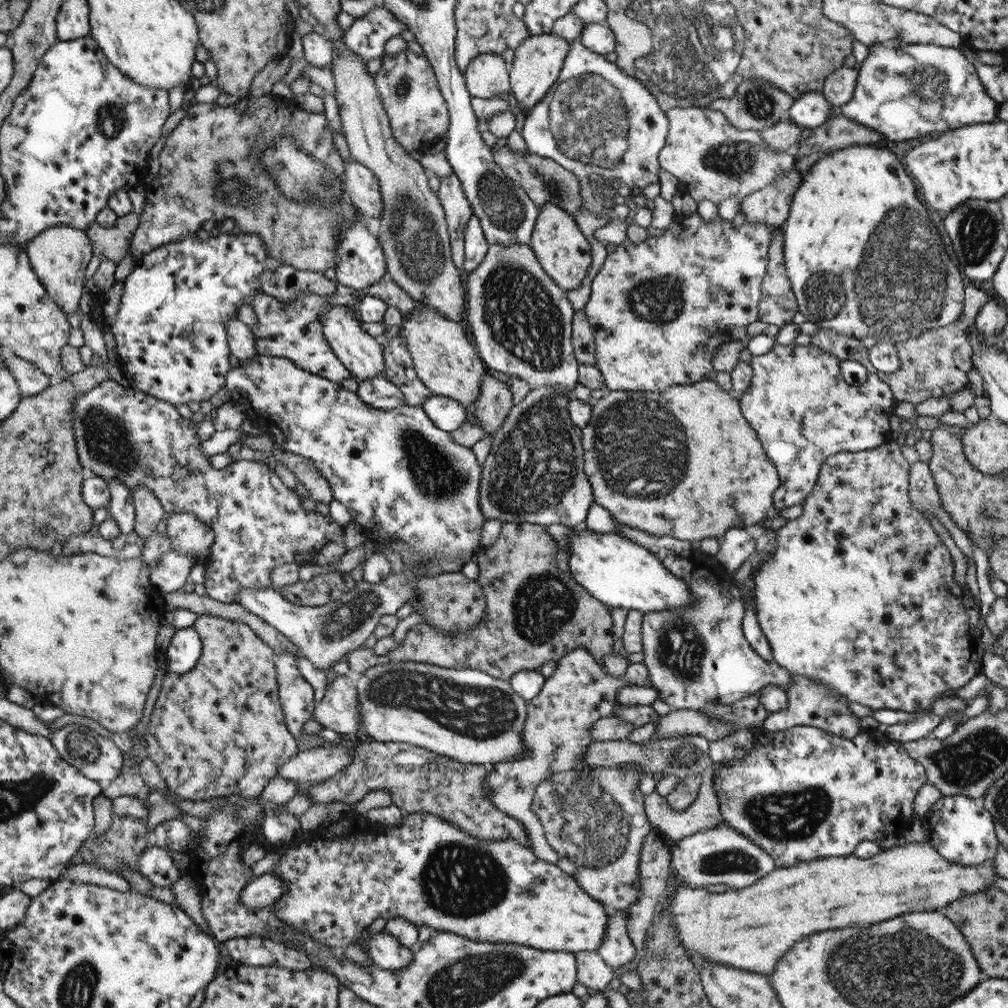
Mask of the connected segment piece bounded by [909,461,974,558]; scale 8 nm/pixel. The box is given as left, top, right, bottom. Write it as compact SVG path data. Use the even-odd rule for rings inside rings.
M920 461L916 462L911 466L909 475L909 496L912 506L925 517L934 516L934 518L938 519L946 527L946 530L950 532L951 537L966 558L973 558L973 546L970 538L952 520L950 513L944 511L944 507L942 507L942 499L940 499L940 493L936 489L936 483L929 470L929 464L924 464L924 462Z

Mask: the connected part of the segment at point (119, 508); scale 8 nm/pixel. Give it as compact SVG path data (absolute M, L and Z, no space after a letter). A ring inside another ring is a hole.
M116 478L107 480L107 484L110 496L112 496L107 508L108 514L118 523L120 534L128 534L134 531L134 526L136 526L133 496L130 494L130 489Z

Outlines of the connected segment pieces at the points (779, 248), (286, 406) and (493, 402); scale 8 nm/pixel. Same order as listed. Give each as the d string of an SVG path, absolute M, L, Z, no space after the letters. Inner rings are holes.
M781 227L772 234L770 250L768 250L768 266L766 276L762 278L758 318L760 322L777 327L793 323L792 318L798 311L797 298L786 272L783 252L784 234Z
M256 354L251 360L240 361L240 366L230 370L228 376L226 376L225 388L230 394L229 402L244 411L249 419L252 418L263 431L269 432L278 451L294 452L294 454L299 454L299 456L312 462L319 474L329 482L333 498L342 502L348 508L352 517L351 520L362 526L370 541L377 545L383 545L390 540L400 540L400 542L406 542L408 548L414 548L414 552L422 554L424 558L437 558L441 562L462 560L462 564L465 565L467 562L474 560L481 548L482 526L487 521L484 519L482 509L480 509L480 497L478 497L480 496L478 490L480 490L480 480L482 480L482 468L478 464L472 447L456 443L450 432L439 429L424 412L424 409L409 405L396 406L392 409L374 408L371 404L363 402L357 392L350 392L337 381L327 379L322 375L311 374L310 371L298 367L293 360L281 358L281 356Z
M493 372L486 373L481 380L481 390L474 412L476 424L484 429L484 438L502 427L504 419L514 406L513 395L506 380Z

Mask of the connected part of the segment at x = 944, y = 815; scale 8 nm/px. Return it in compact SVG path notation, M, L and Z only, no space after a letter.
M962 795L943 796L920 821L924 827L926 841L944 859L962 866L979 866L990 859L994 860L999 841L992 816L980 801Z

